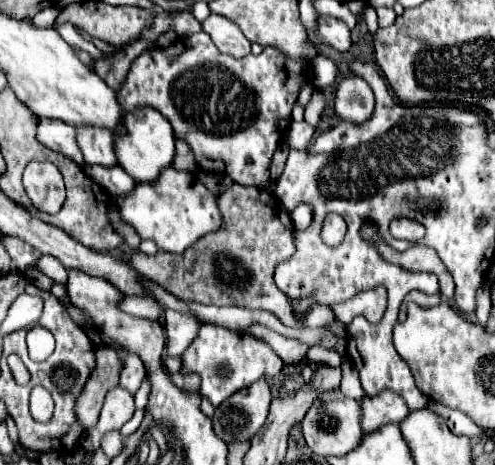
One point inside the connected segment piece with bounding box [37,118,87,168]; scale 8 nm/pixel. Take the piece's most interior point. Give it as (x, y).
(60, 137)

